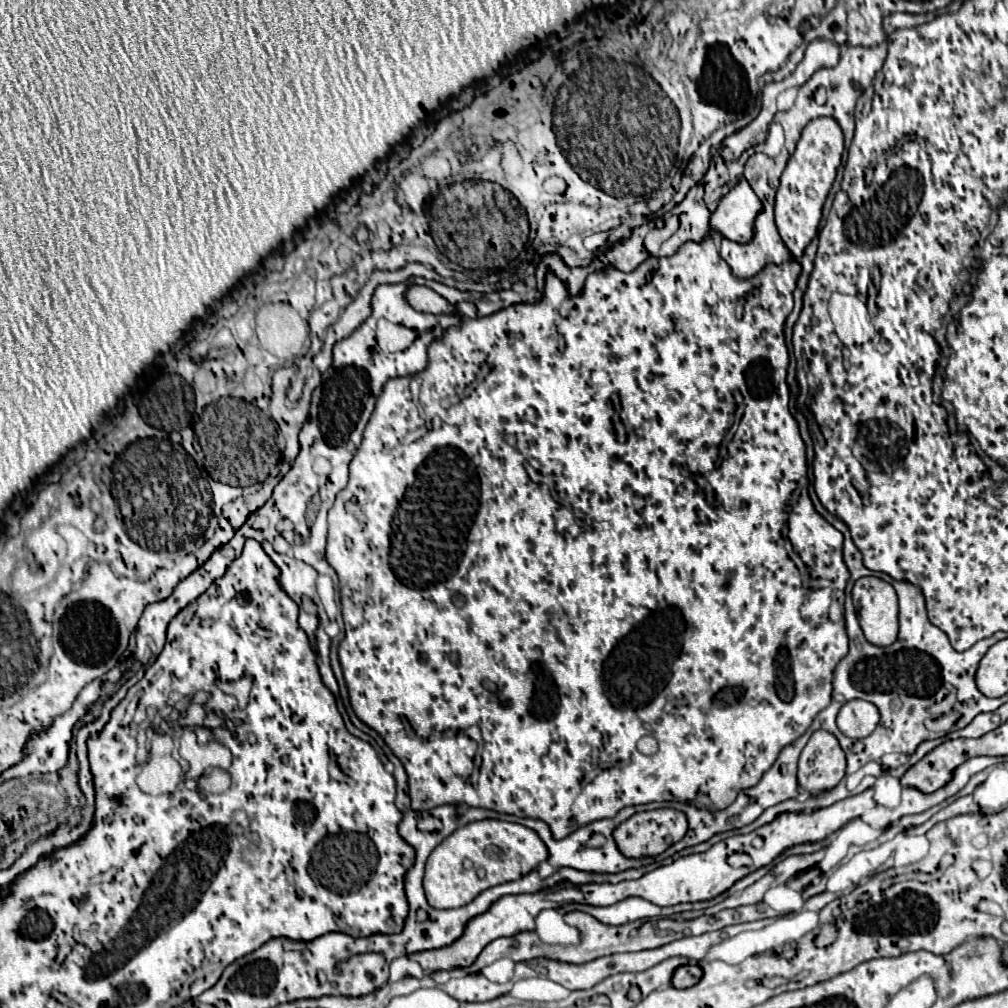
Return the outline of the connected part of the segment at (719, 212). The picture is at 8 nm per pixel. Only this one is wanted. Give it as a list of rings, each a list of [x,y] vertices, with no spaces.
[[[741,180],[727,196],[723,196],[719,208],[711,216],[711,226],[733,242],[749,242],[753,236],[753,220],[761,210],[761,202],[751,186]]]

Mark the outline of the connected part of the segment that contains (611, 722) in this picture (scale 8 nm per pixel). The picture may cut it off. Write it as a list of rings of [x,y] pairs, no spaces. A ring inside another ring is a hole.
[[[713,238],[703,240],[701,244],[687,242],[683,244],[673,256],[667,258],[647,258],[641,266],[637,266],[631,274],[619,272],[615,268],[605,268],[601,272],[593,272],[589,280],[585,282],[583,294],[579,294],[575,300],[567,294],[565,284],[553,276],[547,274],[543,298],[537,304],[515,304],[511,308],[499,310],[485,318],[463,318],[459,326],[445,330],[441,340],[435,340],[429,346],[429,364],[421,372],[421,392],[419,392],[419,404],[423,408],[423,414],[419,412],[417,404],[411,398],[411,390],[407,386],[405,378],[389,380],[377,398],[375,412],[363,432],[363,442],[357,448],[355,458],[349,464],[349,482],[347,486],[337,494],[335,504],[329,510],[329,536],[327,536],[327,562],[333,566],[333,570],[339,576],[339,592],[341,592],[341,608],[343,608],[343,620],[345,620],[345,638],[339,644],[339,660],[343,668],[343,676],[349,688],[349,698],[355,714],[359,720],[363,720],[369,728],[373,728],[385,744],[393,750],[393,754],[403,762],[405,772],[409,776],[409,796],[411,796],[411,808],[413,810],[431,810],[443,804],[467,804],[475,808],[491,808],[501,814],[515,814],[515,816],[529,816],[539,818],[549,824],[551,834],[555,840],[563,840],[579,826],[585,826],[593,820],[601,818],[613,818],[619,810],[625,806],[637,806],[637,804],[649,804],[649,802],[665,802],[665,800],[677,800],[677,802],[691,802],[697,808],[705,808],[711,812],[727,808],[741,790],[747,790],[755,786],[763,772],[775,764],[779,752],[797,740],[801,734],[807,732],[813,718],[827,708],[831,702],[833,692],[833,670],[839,664],[841,658],[847,656],[847,632],[845,632],[845,620],[843,620],[843,600],[845,600],[845,584],[849,580],[847,566],[843,564],[843,534],[837,532],[831,524],[827,524],[813,508],[809,492],[807,492],[807,458],[805,458],[805,444],[799,436],[799,426],[795,418],[789,412],[789,386],[785,382],[787,366],[789,366],[789,352],[785,346],[783,336],[783,324],[789,312],[793,310],[793,290],[795,282],[802,268],[795,262],[783,262],[779,266],[769,264],[765,270],[749,280],[737,280],[729,266],[719,258],[717,246]],[[565,302],[573,302],[571,312],[567,318],[559,314],[561,306]],[[743,304],[741,318],[737,318],[735,306]],[[617,394],[621,400],[621,420],[627,430],[625,442],[617,440],[615,426],[613,426],[613,400],[611,396]],[[449,398],[459,398],[459,402],[449,404]],[[549,476],[553,484],[543,484],[543,478]],[[489,684],[495,684],[495,690],[489,690]],[[477,724],[481,730],[483,746],[467,734],[467,730]],[[649,730],[659,742],[659,750],[653,756],[645,756],[637,750],[637,740],[641,736],[647,736]]]

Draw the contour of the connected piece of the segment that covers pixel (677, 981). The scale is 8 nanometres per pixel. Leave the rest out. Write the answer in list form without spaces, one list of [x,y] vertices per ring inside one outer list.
[[[697,964],[695,966],[679,966],[671,978],[671,984],[675,988],[691,988],[701,980],[701,974],[703,972]]]

